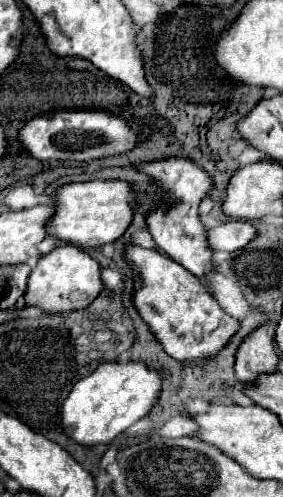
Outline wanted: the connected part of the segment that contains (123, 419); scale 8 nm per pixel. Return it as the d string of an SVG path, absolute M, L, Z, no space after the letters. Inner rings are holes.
M104 362L90 376L78 380L72 386L72 390L68 392L68 396L62 402L60 426L66 428L66 436L72 438L74 442L78 442L80 446L110 444L118 434L128 430L134 422L138 422L140 418L144 418L150 412L150 408L156 402L158 390L160 390L160 376L156 372L152 372L146 364L142 364L142 362L124 362L124 364Z

